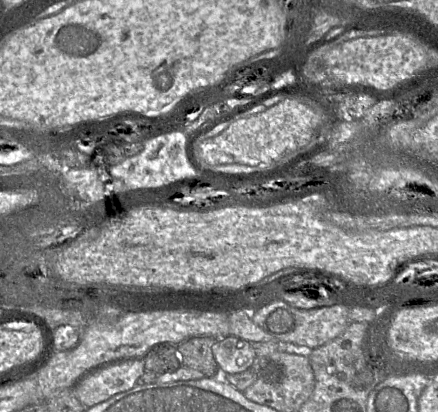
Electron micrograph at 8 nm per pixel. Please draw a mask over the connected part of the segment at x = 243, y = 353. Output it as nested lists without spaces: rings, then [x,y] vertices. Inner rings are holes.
[[[231,335],[215,341],[213,356],[218,367],[228,375],[250,369],[256,359],[250,342]]]

